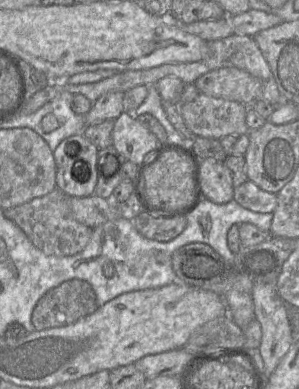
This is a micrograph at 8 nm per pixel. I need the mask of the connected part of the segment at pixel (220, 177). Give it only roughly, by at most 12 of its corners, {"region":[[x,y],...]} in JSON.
{"region":[[202,160],[204,197],[225,204],[234,198],[223,162]]}

